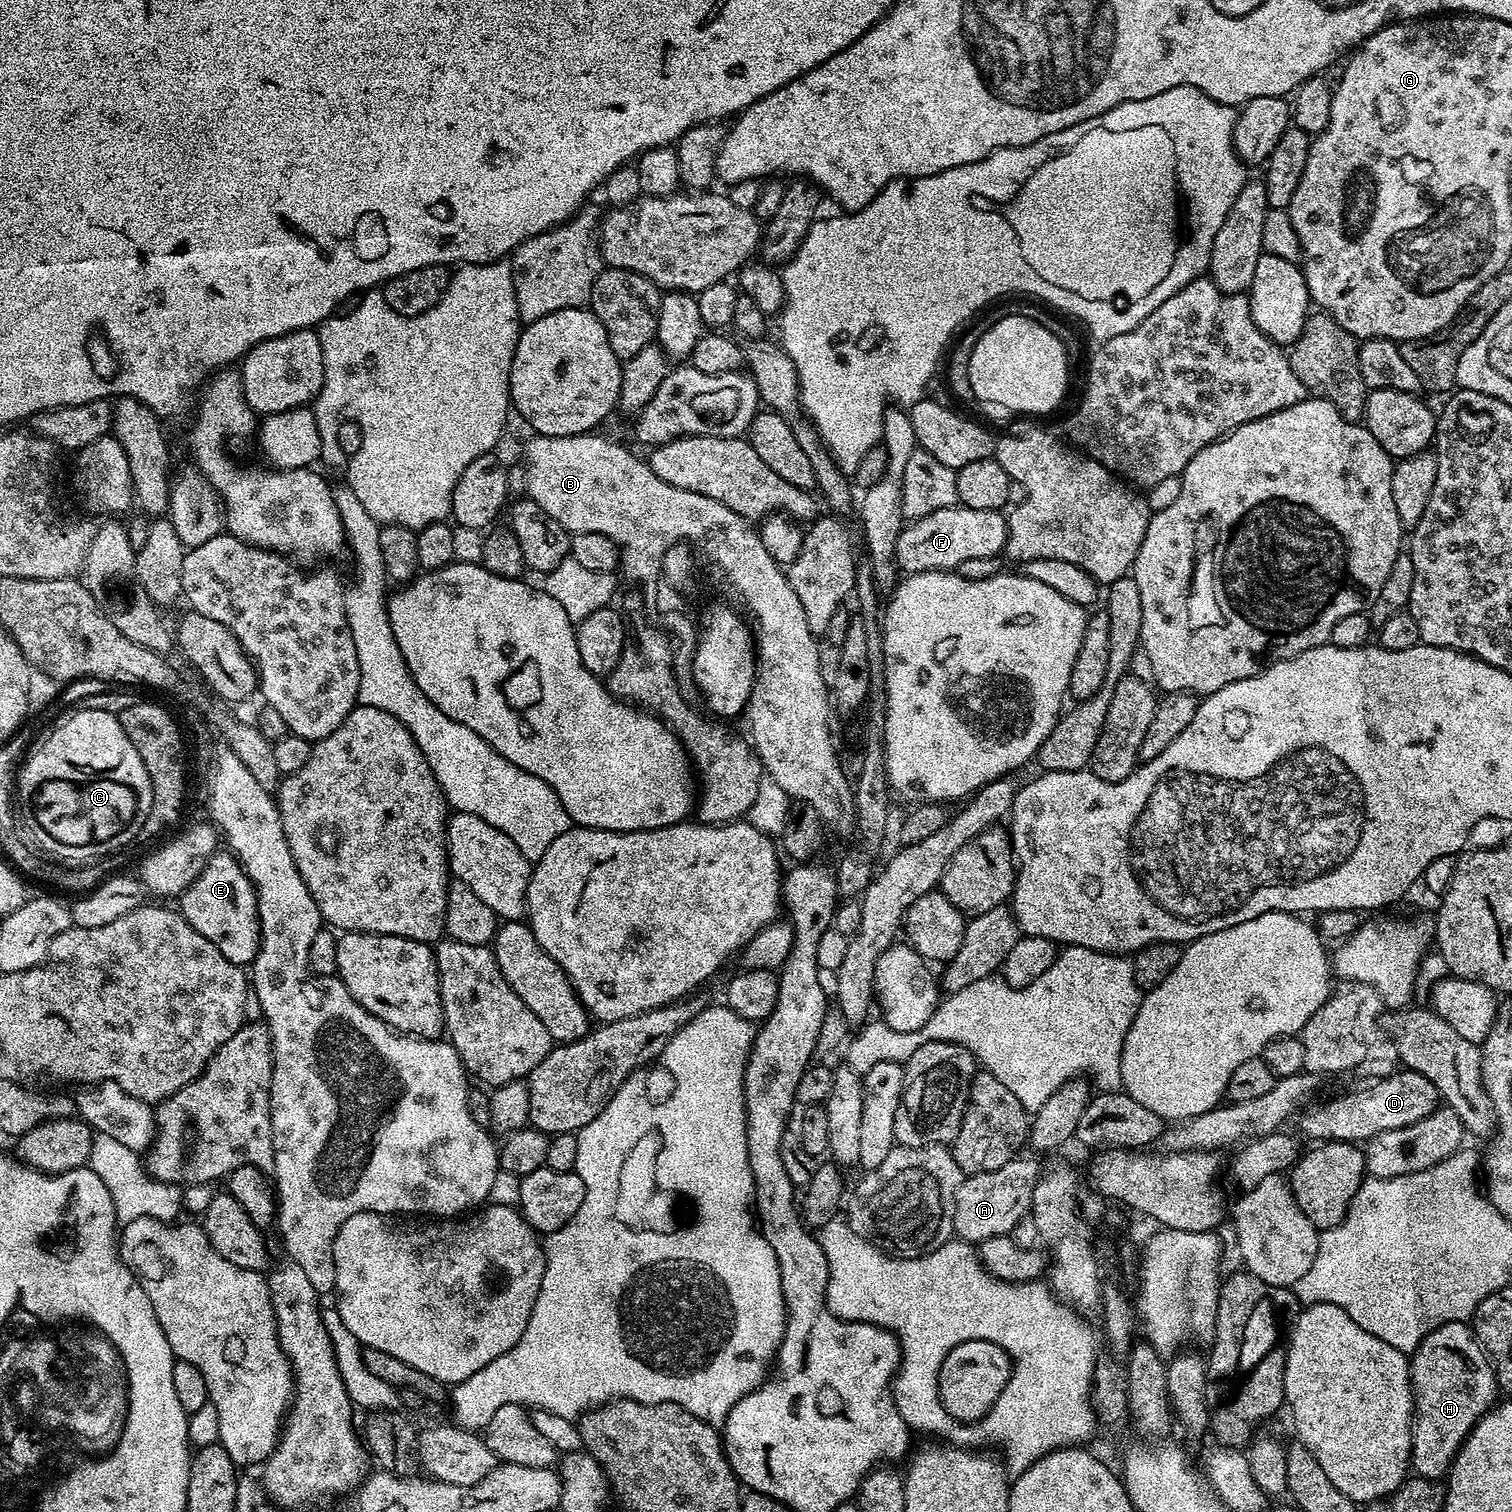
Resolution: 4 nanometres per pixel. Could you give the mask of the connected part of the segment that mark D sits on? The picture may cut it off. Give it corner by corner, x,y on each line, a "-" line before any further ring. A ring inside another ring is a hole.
1399,1070
1393,1076
1384,1076
1369,1088
1356,1088
1345,1096
1336,1096
1317,1108
1309,1107
1300,1120
1299,1131
1312,1142
1346,1140
1367,1142
1386,1130
1398,1130
1419,1120
1425,1120
1438,1107
1438,1097
1434,1082
1417,1072

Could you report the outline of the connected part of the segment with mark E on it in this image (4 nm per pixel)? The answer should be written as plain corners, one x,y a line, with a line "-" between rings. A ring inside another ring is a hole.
217,850
206,862
206,866
198,874
198,878
179,897
178,911
180,915
198,930
230,962
241,966
251,965
260,949
260,919
256,905
256,891
250,878
236,857
227,850

